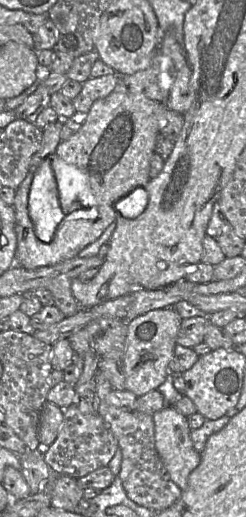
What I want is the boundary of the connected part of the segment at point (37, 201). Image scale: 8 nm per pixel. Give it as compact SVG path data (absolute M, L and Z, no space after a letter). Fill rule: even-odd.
M44 159L34 173L28 197L28 213L37 239L43 243L51 242L64 218L81 208L79 203L74 203L70 212L62 211L51 159Z

